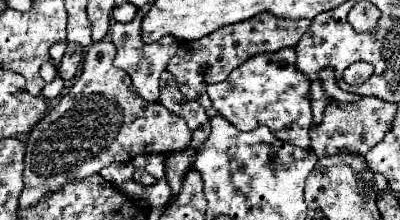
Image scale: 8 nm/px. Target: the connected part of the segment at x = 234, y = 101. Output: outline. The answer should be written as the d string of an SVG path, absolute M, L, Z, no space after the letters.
M282 48L278 52L252 56L240 68L236 68L224 82L208 86L212 106L238 130L246 132L258 126L268 126L278 140L300 148L309 148L312 124L309 82L306 82L304 74L296 70L294 62L294 48Z

